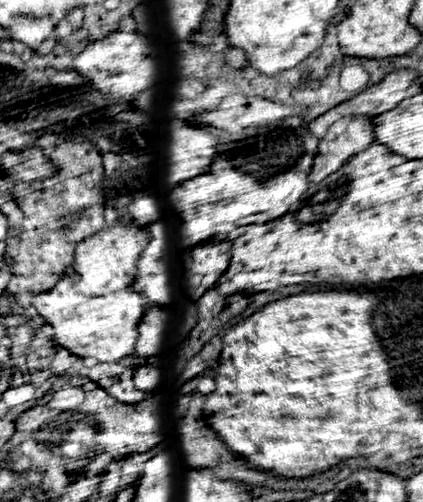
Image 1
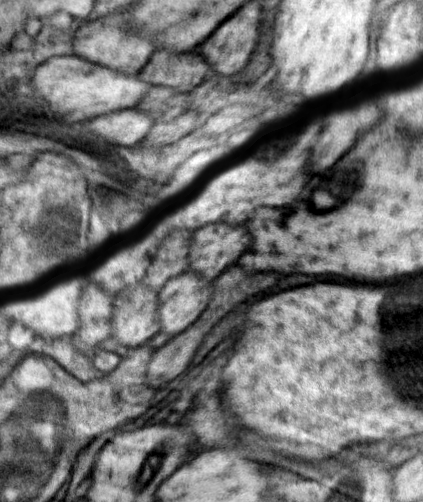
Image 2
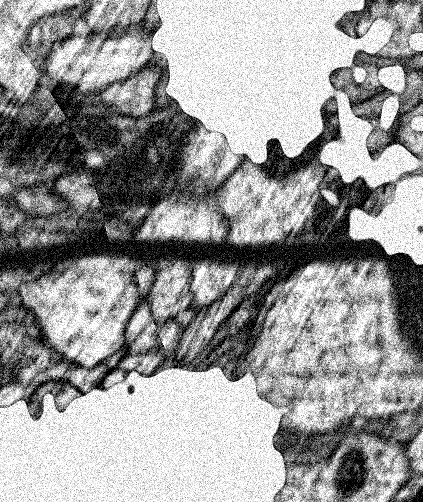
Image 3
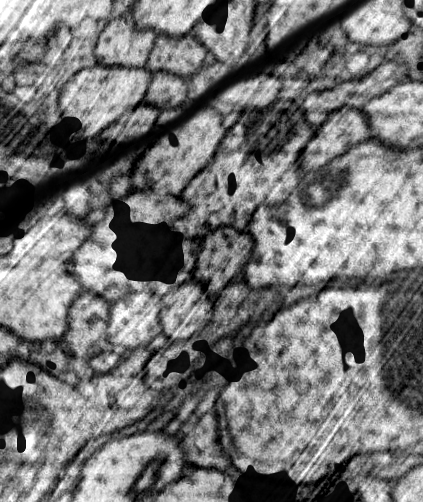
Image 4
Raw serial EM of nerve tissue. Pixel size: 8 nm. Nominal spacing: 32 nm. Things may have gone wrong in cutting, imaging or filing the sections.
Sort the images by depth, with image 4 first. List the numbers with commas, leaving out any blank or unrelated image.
4, 2, 1, 3

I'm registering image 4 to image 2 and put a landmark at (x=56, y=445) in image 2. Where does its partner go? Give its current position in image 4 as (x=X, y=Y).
(x=39, y=454)

